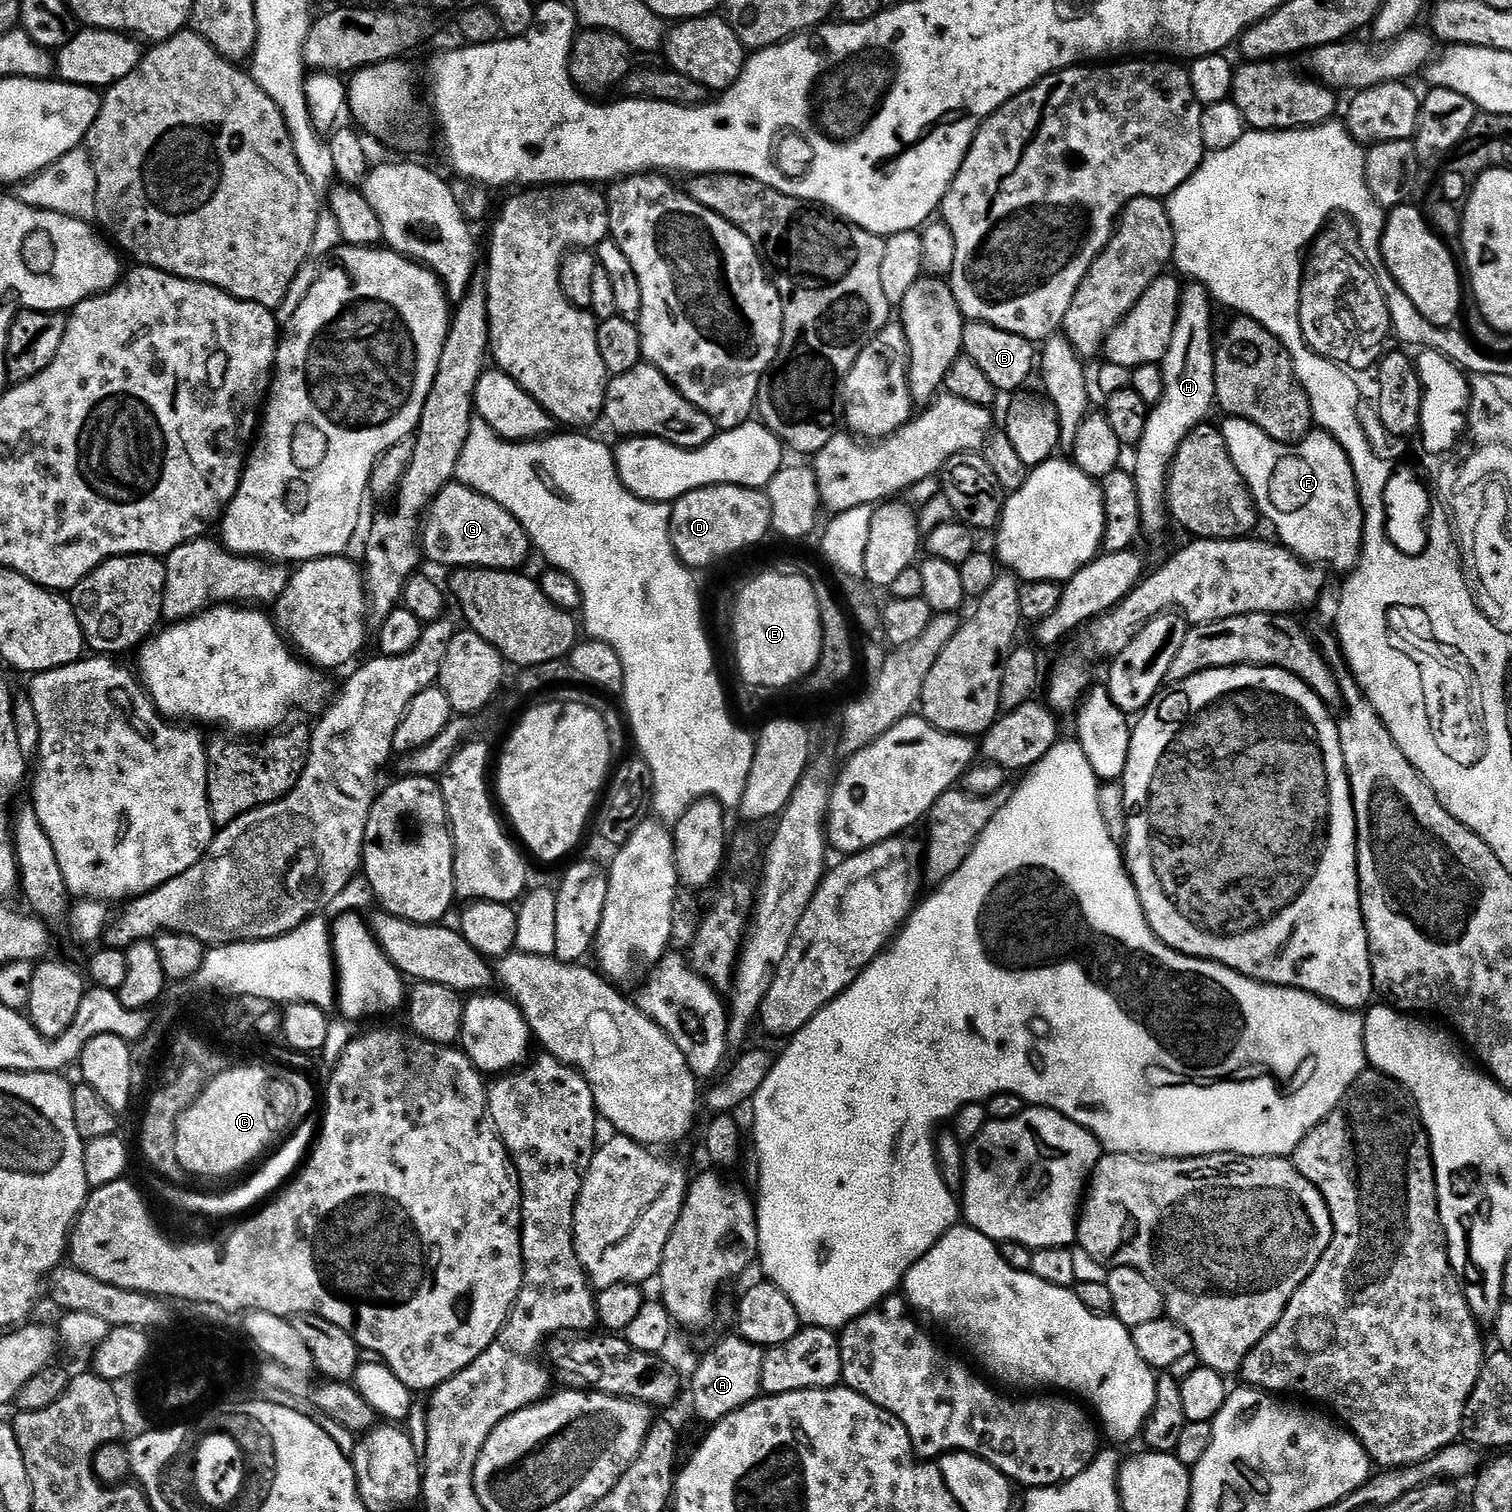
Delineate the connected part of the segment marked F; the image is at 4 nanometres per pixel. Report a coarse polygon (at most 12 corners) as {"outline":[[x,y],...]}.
{"outline":[[1328,432],[1230,447],[1259,515],[1305,564],[1364,547],[1348,455]]}

